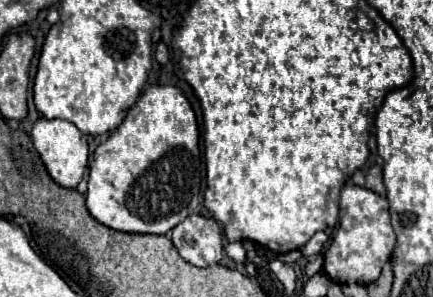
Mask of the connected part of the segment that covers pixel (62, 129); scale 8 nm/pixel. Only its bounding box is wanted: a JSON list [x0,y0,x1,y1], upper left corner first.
[32,117,88,189]

